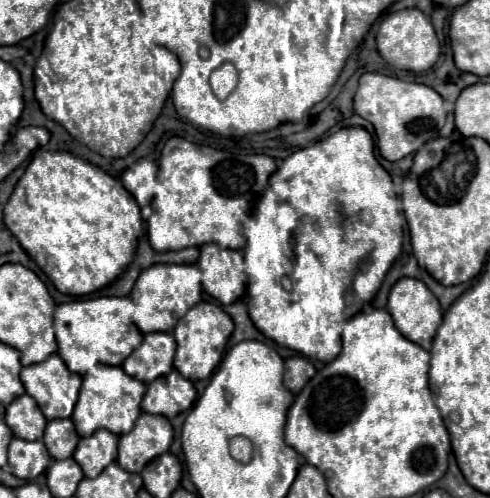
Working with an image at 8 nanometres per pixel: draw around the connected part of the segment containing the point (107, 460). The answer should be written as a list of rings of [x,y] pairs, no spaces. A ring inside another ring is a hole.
[[[99,430],[87,438],[81,438],[73,458],[83,468],[87,478],[99,476],[99,472],[115,460],[119,436],[107,430]]]

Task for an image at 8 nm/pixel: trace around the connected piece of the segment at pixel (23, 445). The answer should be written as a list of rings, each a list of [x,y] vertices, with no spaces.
[[[13,438],[9,444],[9,468],[11,474],[23,480],[37,478],[43,470],[49,468],[51,456],[41,440],[23,440]]]

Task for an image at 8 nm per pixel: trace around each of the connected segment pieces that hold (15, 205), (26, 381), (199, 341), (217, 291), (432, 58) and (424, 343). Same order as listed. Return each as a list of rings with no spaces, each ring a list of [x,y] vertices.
[[[37,150],[3,212],[7,228],[27,250],[27,254],[51,278],[59,292],[71,296],[93,294],[111,284],[131,262],[143,234],[139,204],[123,188],[123,184],[99,166],[93,166],[91,162],[85,162],[83,158],[69,152]]]
[[[51,354],[39,364],[25,366],[21,372],[23,386],[33,396],[47,420],[69,418],[73,414],[81,376],[71,372],[59,354]]]
[[[199,302],[195,304],[175,326],[175,340],[177,340],[177,352],[175,352],[175,368],[185,376],[187,380],[205,380],[209,378],[215,368],[219,366],[219,360],[223,358],[227,350],[227,340],[233,332],[233,320],[231,316],[217,304],[211,302]]]
[[[203,244],[197,266],[201,268],[202,294],[211,294],[221,304],[231,304],[245,294],[247,276],[239,250],[225,250],[217,244]]]
[[[405,8],[399,12],[389,12],[377,30],[379,54],[395,68],[423,72],[429,70],[439,58],[439,40],[435,36],[431,20],[419,8]]]
[[[401,278],[395,282],[395,286],[389,292],[389,304],[387,304],[389,314],[393,316],[395,326],[399,328],[399,332],[409,338],[411,342],[419,344],[421,348],[425,348],[431,357],[431,340],[435,330],[439,328],[439,324],[443,324],[443,316],[447,310],[443,310],[439,306],[439,300],[435,298],[435,294],[417,278]]]

